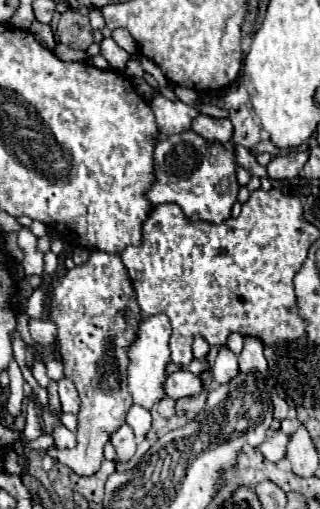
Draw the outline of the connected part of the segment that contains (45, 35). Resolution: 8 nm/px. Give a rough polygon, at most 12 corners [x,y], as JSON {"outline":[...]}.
{"outline":[[40,21],[30,25],[32,33],[44,47],[56,47],[50,25]]}

